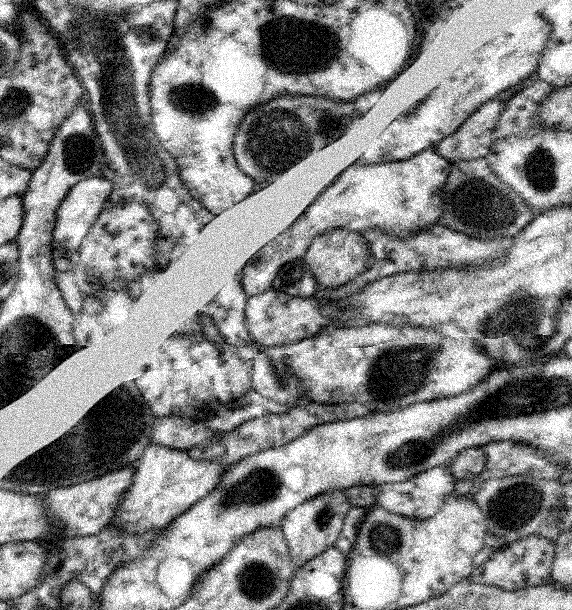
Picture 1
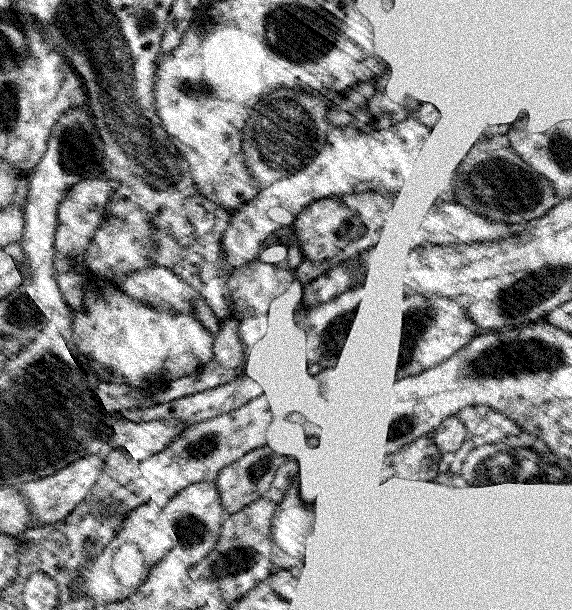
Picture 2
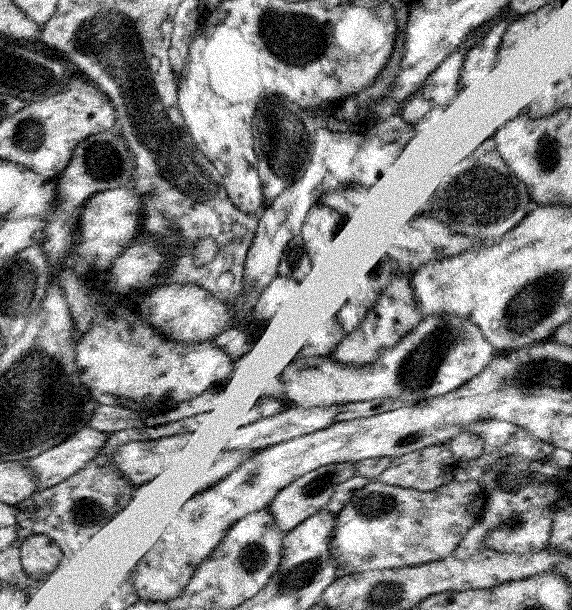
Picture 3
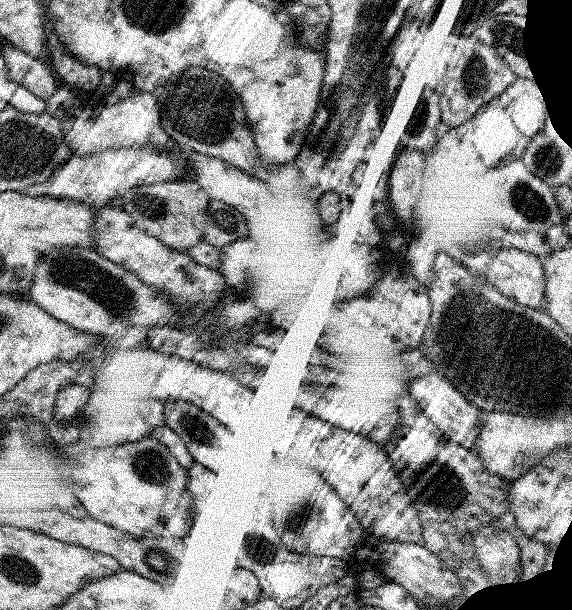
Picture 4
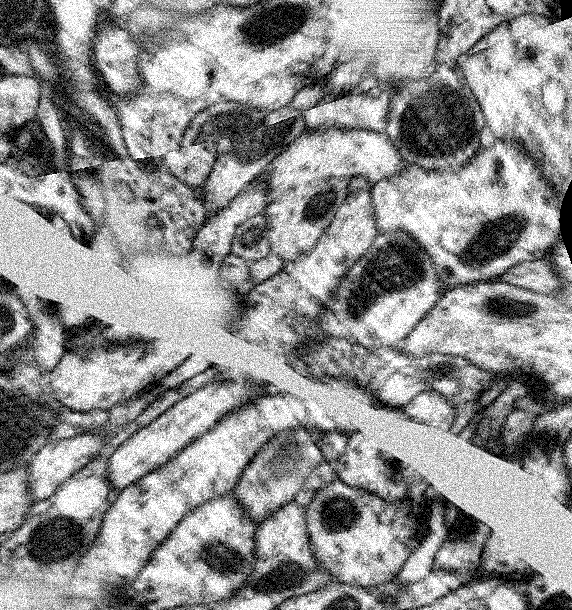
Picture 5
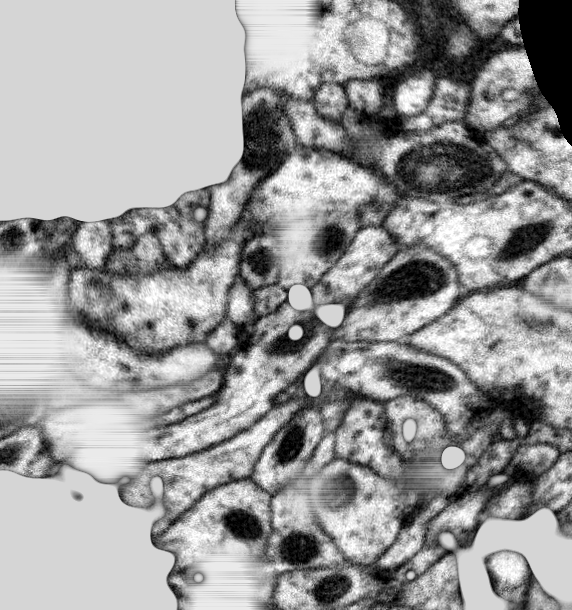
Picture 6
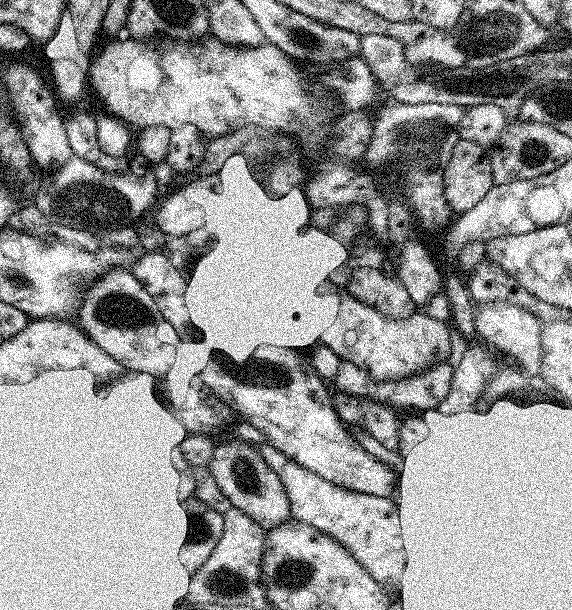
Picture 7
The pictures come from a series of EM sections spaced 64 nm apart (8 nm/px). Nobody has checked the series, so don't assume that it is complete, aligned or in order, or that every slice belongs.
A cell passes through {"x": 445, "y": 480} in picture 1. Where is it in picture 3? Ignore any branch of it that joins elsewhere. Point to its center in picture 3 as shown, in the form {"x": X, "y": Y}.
{"x": 426, "y": 468}

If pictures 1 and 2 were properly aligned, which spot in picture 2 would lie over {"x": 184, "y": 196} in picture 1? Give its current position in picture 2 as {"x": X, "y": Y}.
{"x": 193, "y": 197}

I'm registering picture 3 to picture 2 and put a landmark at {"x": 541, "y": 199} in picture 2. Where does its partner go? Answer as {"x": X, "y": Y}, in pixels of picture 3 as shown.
{"x": 516, "y": 205}

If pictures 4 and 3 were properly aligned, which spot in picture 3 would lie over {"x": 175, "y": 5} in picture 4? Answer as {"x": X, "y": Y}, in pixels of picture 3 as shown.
{"x": 279, "y": 35}

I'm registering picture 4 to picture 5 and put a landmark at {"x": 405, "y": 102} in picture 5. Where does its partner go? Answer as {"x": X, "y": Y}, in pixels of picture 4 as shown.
{"x": 54, "y": 130}

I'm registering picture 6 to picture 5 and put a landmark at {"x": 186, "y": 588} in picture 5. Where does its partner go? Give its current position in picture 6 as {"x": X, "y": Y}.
{"x": 204, "y": 547}

